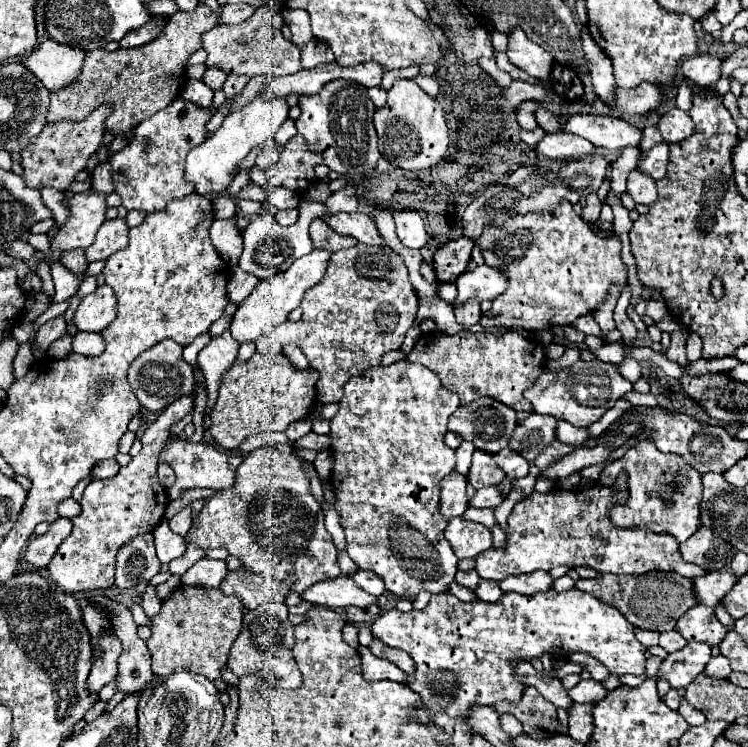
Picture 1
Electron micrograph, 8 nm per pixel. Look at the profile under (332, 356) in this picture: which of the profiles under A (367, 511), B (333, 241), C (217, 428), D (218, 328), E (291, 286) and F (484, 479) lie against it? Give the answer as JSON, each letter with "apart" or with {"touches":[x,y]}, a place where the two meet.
{"A":{"touches":[354,376]},"B":{"touches":[345,248]},"C":{"touches":[317,380]},"D":"apart","E":{"touches":[316,282]},"F":"apart"}

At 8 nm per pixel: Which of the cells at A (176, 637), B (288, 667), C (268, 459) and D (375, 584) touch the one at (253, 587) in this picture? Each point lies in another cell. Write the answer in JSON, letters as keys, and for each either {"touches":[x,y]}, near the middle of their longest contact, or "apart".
{"A":{"touches":[233,594]},"B":{"touches":[263,604]},"C":{"touches":[273,576]},"D":"apart"}

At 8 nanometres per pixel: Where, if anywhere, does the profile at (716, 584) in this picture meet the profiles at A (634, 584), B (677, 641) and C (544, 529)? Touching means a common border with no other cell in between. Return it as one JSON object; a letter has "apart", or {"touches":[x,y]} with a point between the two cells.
{"A":{"touches":[693,592]},"B":"apart","C":{"touches":[698,576]}}

